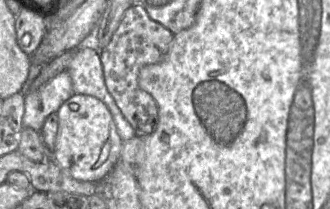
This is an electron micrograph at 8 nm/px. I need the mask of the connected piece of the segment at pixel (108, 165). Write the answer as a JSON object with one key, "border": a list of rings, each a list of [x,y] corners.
{"border":[[[74,94],[56,114],[59,127],[52,158],[74,179],[100,182],[120,161],[123,144],[110,110],[94,96]]]}

